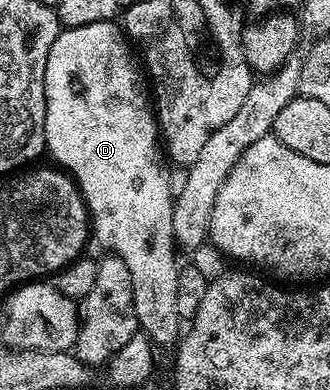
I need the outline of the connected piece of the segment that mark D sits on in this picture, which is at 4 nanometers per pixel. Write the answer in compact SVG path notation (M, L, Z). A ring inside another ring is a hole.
M115 20L93 22L89 26L63 28L60 31L58 38L53 42L53 50L49 50L49 58L45 62L45 138L47 139L45 148L49 156L51 152L52 158L56 160L52 161L79 185L79 192L87 203L89 224L93 229L94 239L96 236L99 240L107 240L108 246L111 247L108 249L125 262L133 286L133 306L139 319L140 329L156 345L171 343L171 345L174 345L181 336L181 328L179 332L181 317L177 314L177 274L180 265L175 264L175 227L177 227L174 210L175 201L173 199L173 189L171 190L171 176L167 173L168 161L161 151L159 121L156 109L153 107L152 97L149 95L149 84L137 60L137 65L135 65L135 60L131 57L130 47L132 48L132 45L129 43L126 31Z

